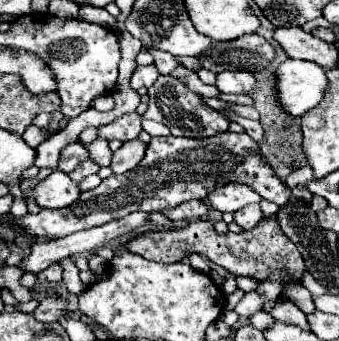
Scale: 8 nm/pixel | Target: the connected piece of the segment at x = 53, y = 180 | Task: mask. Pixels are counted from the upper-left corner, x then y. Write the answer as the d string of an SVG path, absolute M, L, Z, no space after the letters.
M54 170L48 178L40 180L24 198L34 198L40 208L64 208L78 200L78 184L70 180L68 174Z

